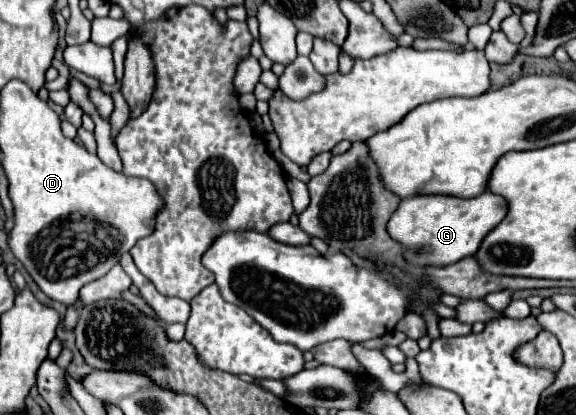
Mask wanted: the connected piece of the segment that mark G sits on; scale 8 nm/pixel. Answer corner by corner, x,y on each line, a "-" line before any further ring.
484,192
474,198
414,196
414,200
400,202
388,222
388,234
402,242
406,260
418,266
446,266
476,254
480,242
506,218
506,212
506,200
494,192

